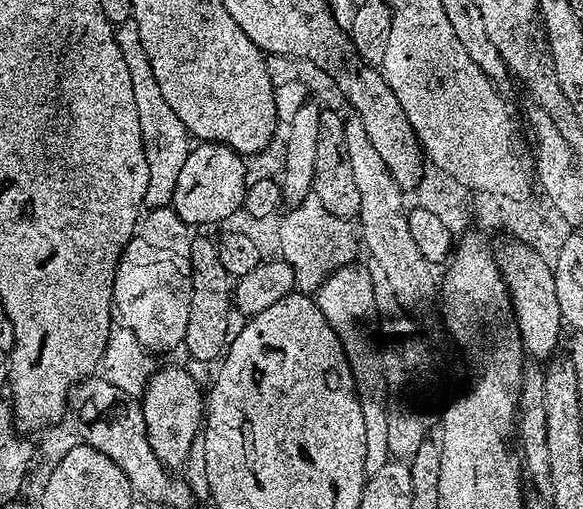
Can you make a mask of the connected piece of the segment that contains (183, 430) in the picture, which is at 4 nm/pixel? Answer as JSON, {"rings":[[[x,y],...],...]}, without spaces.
{"rings":[[[157,367],[144,390],[142,407],[146,418],[146,434],[154,454],[169,469],[179,469],[179,464],[187,465],[194,452],[192,443],[195,440],[197,443],[206,416],[206,396],[203,391],[200,393],[199,382],[184,368]]]}

